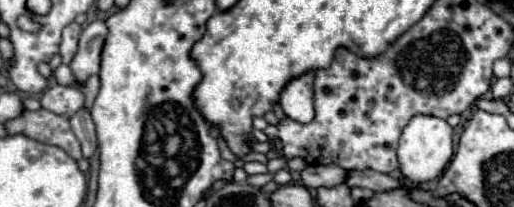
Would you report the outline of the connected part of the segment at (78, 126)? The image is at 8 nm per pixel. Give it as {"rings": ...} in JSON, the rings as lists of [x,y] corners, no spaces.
{"rings":[[[81,109],[71,117],[71,129],[75,133],[75,137],[79,139],[81,147],[83,147],[83,157],[91,157],[95,147],[97,147],[97,137],[95,137],[95,127],[93,121],[89,119],[89,111]]]}

